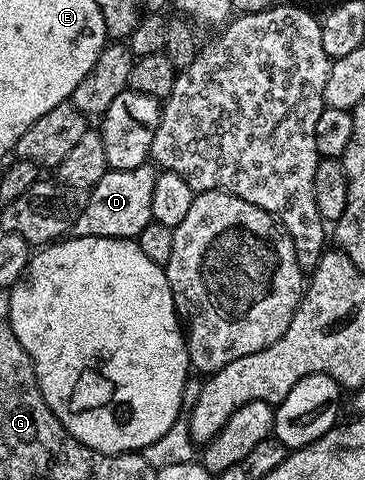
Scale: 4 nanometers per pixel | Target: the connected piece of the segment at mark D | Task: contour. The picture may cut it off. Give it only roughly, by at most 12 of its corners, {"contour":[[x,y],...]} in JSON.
{"contour":[[150,164],[107,169],[73,237],[137,239],[152,221]]}

